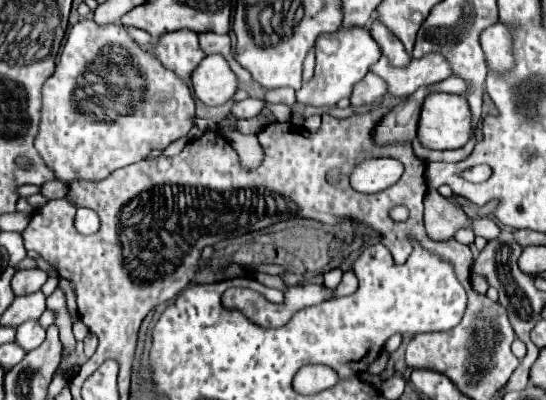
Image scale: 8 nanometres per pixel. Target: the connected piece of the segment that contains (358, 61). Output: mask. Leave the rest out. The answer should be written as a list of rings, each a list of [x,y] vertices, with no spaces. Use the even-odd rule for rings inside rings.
[[[338,29],[330,35],[320,35],[316,41],[316,71],[314,77],[296,91],[296,99],[302,105],[320,109],[332,109],[344,97],[350,97],[352,85],[364,79],[370,65],[380,59],[380,47],[374,45],[368,29]]]

